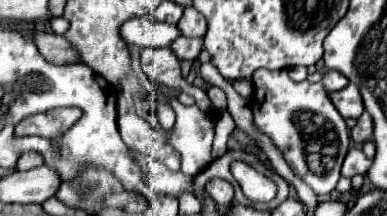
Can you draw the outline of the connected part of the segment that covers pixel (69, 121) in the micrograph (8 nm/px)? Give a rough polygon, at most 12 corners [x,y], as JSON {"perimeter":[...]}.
{"perimeter":[[76,107],[24,117],[18,135],[60,137],[78,119]]}

